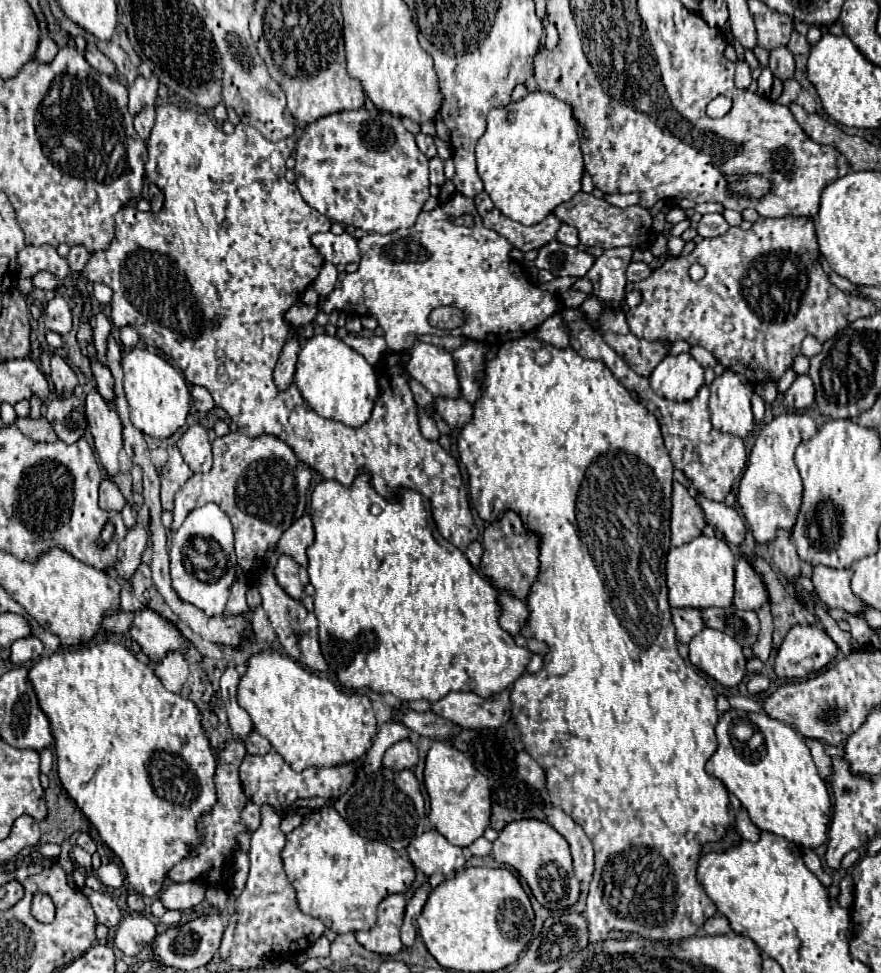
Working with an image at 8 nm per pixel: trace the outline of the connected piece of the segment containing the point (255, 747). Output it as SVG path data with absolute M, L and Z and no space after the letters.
M250 731L250 735L246 737L244 745L246 745L246 751L250 755L266 755L272 749L270 741L266 737L262 737L260 733L256 733L256 731Z

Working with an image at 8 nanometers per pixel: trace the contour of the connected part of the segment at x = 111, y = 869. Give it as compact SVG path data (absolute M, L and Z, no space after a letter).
M116 863L100 865L100 869L96 871L96 877L100 877L100 881L110 889L118 889L124 885L124 873L122 873L120 865L116 865Z

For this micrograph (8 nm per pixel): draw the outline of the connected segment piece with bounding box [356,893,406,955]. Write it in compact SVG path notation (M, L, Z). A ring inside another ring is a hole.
M392 893L378 905L378 923L370 931L358 931L356 939L362 947L382 955L396 955L402 949L400 927L406 909L402 893Z

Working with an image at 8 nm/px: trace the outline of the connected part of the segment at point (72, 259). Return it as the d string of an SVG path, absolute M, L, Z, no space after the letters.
M74 245L70 247L70 253L68 253L68 263L70 263L70 269L72 269L72 277L80 277L86 261L88 261L90 253L86 251L86 247L82 245Z

